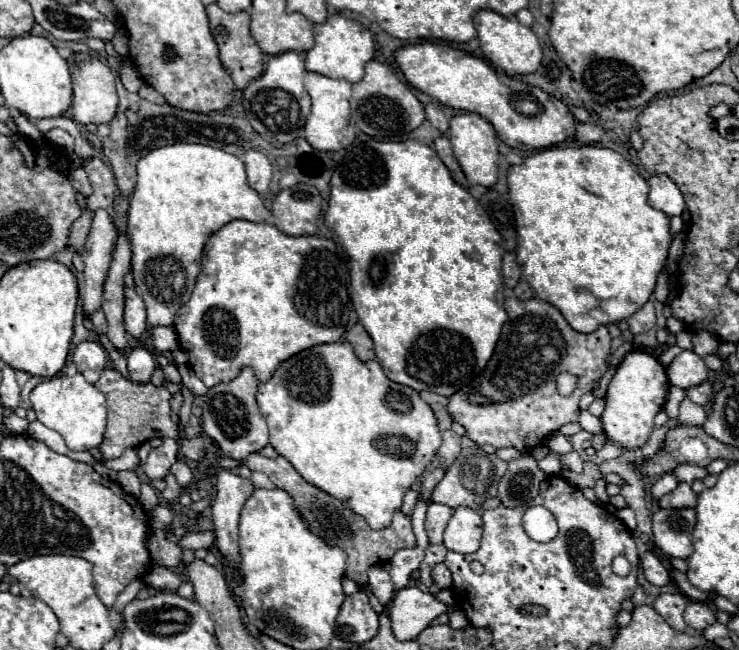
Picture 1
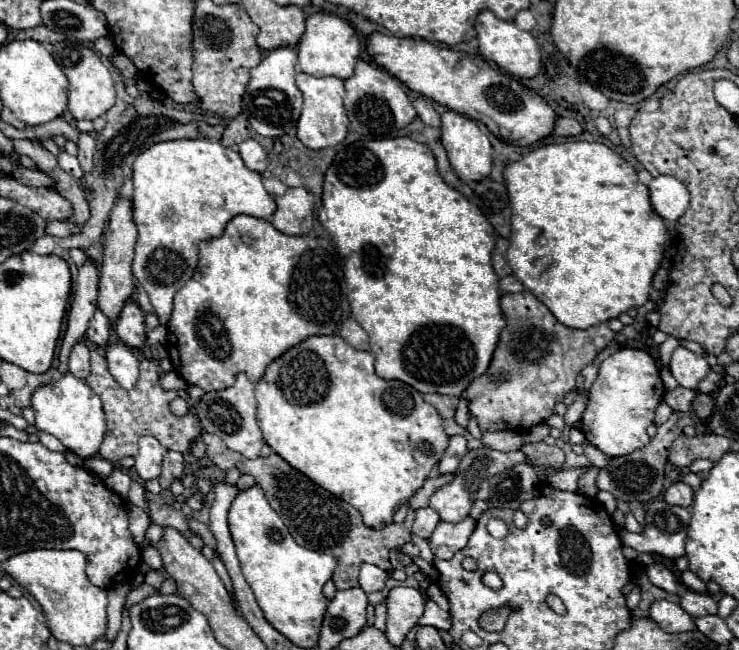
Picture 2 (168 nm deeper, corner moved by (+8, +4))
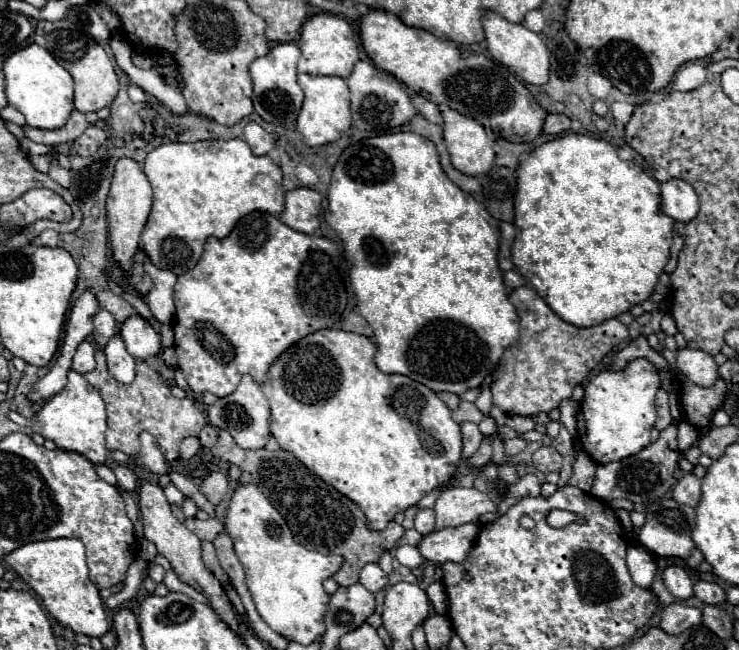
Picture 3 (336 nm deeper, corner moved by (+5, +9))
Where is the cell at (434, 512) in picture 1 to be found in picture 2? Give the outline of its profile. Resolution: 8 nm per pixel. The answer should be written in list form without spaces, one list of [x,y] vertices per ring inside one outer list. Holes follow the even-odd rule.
[[[420,508],[420,510],[416,510],[416,520],[412,524],[412,534],[420,536],[420,538],[430,538],[430,534],[438,526],[438,522],[440,522],[440,516],[432,508]]]

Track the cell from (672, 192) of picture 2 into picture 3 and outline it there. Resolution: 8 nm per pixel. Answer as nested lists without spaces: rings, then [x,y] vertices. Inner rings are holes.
[[[683,179],[661,183],[661,211],[675,221],[691,221],[699,211],[695,189]]]

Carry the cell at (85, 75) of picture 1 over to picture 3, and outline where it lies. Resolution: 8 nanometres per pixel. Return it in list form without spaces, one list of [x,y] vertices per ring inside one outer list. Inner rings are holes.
[[[57,29],[45,35],[45,49],[71,73],[75,81],[75,109],[81,113],[87,111],[99,111],[103,107],[109,107],[119,91],[119,81],[113,69],[111,59],[95,43],[91,35],[87,35],[81,29]]]

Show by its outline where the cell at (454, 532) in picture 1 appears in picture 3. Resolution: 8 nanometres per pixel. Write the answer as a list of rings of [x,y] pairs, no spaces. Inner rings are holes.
[[[465,523],[459,527],[445,527],[437,533],[425,535],[417,549],[421,555],[437,565],[445,561],[461,563],[467,557],[467,551],[475,543],[475,535],[479,535],[479,525]]]

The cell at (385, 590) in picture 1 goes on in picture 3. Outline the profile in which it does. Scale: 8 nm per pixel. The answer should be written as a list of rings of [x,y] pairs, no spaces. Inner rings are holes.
[[[369,563],[361,569],[361,577],[359,577],[359,583],[371,591],[371,593],[377,593],[381,589],[385,589],[389,585],[389,579],[387,579],[387,573],[375,565],[375,563]]]

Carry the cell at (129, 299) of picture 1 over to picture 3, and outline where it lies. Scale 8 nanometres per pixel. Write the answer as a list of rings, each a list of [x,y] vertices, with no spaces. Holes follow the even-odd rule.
[[[131,315],[121,323],[121,337],[135,359],[155,357],[161,349],[161,337],[141,315]]]

